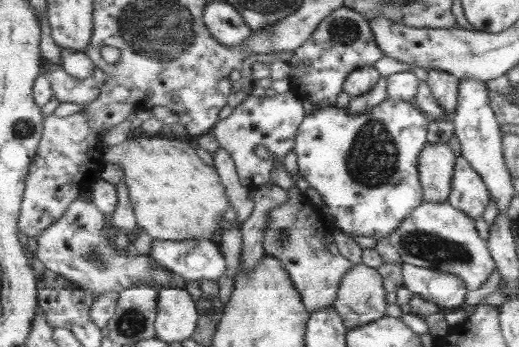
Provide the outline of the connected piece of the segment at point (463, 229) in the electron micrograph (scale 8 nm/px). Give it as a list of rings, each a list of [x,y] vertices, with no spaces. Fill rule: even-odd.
[[[423,200],[393,233],[387,235],[387,241],[405,263],[457,275],[469,291],[479,289],[496,269],[487,241],[479,236],[475,228],[475,220],[447,202],[429,203]]]

